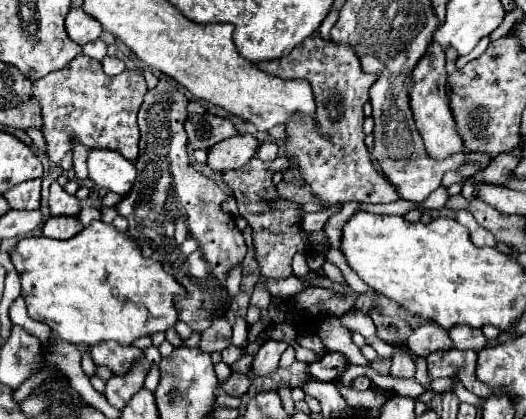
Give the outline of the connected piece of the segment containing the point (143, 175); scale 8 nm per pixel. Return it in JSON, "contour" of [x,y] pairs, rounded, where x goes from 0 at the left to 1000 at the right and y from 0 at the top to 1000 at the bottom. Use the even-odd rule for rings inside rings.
{"contour":[[[304,191],[293,215],[278,220],[274,248],[262,267],[266,368],[255,387],[262,420],[251,453],[217,496],[243,525],[243,558],[266,587],[270,611],[312,625],[316,649],[354,687],[350,711],[335,726],[338,764],[354,768],[365,788],[384,792],[399,778],[407,745],[422,740],[422,702],[430,706],[430,697],[422,697],[422,678],[430,649],[464,621],[468,578],[441,516],[422,501],[422,482],[430,477],[422,449],[407,430],[373,411],[357,382],[350,315],[350,286],[357,277],[354,248],[357,234],[331,196],[319,191]],[[361,568],[373,578],[373,597],[395,630],[392,668],[376,668],[376,659],[361,654],[357,611],[346,592]]]}

